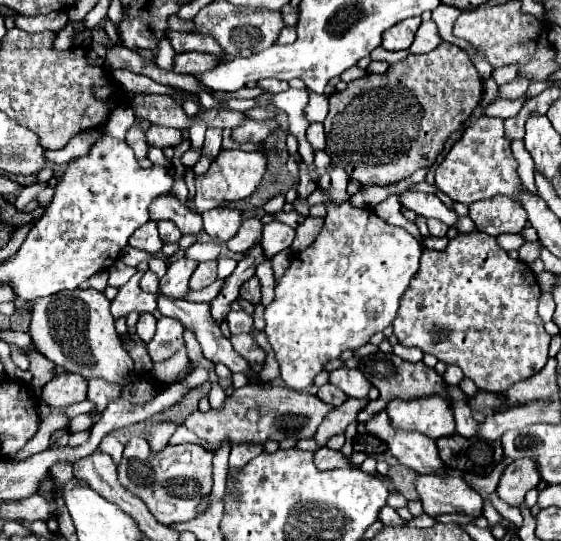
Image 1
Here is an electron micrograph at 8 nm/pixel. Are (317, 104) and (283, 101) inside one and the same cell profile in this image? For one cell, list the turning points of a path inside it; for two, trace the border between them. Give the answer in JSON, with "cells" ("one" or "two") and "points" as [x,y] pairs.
{"cells":"two","points":[[308,90],[309,99],[308,104],[304,109],[304,115],[306,116],[308,123],[311,124]]}

